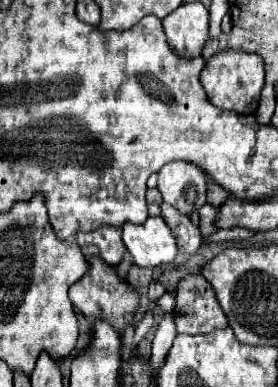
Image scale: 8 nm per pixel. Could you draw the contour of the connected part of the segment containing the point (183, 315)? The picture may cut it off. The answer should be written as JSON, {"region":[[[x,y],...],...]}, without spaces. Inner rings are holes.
{"region":[[[188,275],[178,283],[174,313],[178,333],[204,335],[228,327],[226,315],[216,301],[214,289],[202,275]]]}

